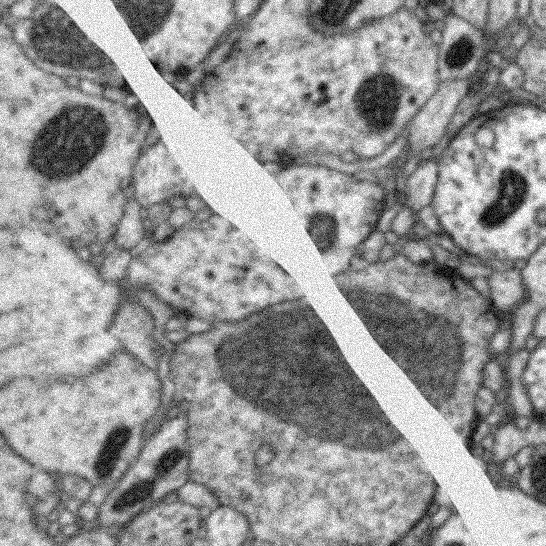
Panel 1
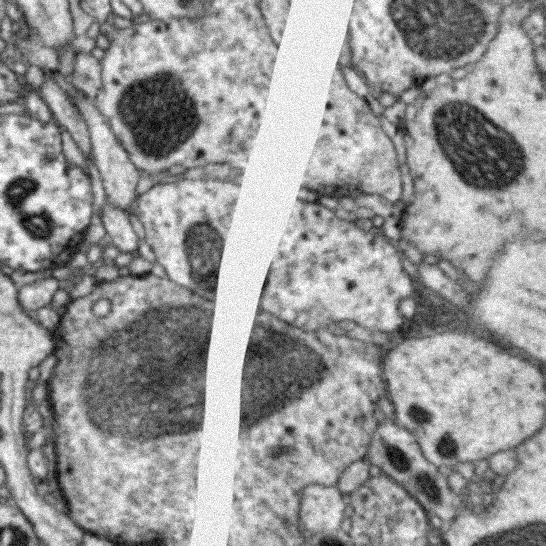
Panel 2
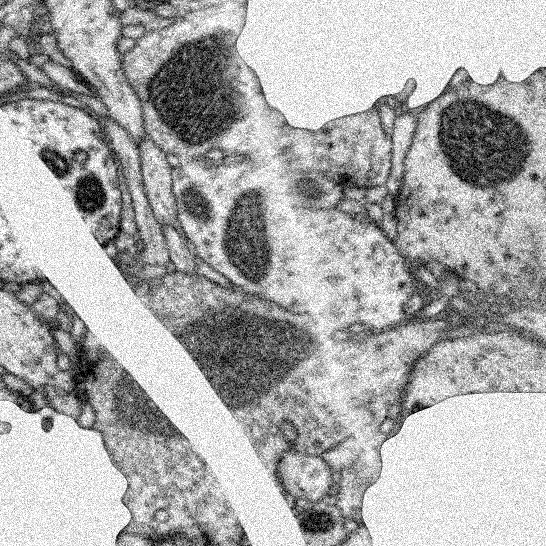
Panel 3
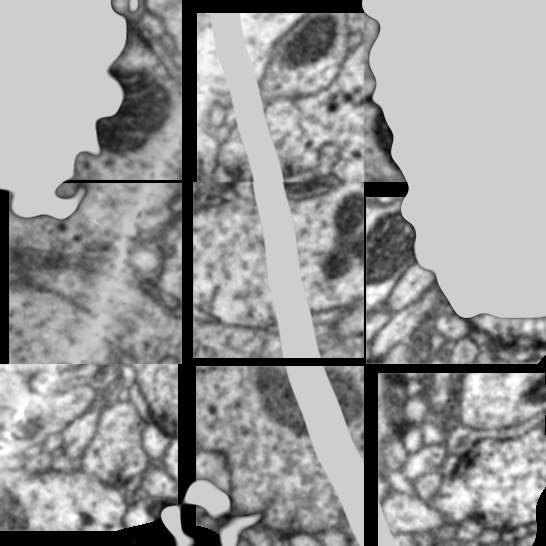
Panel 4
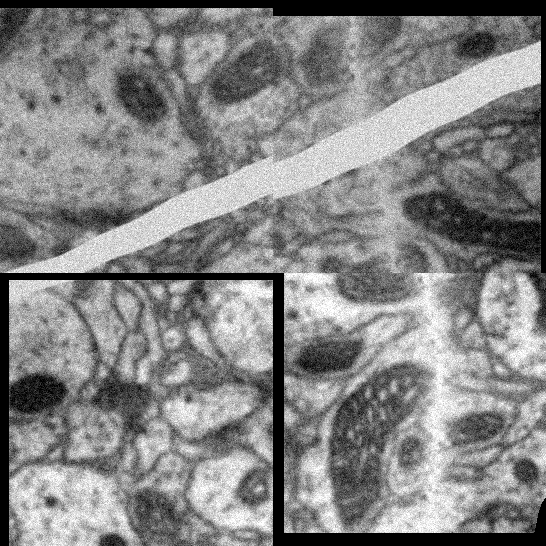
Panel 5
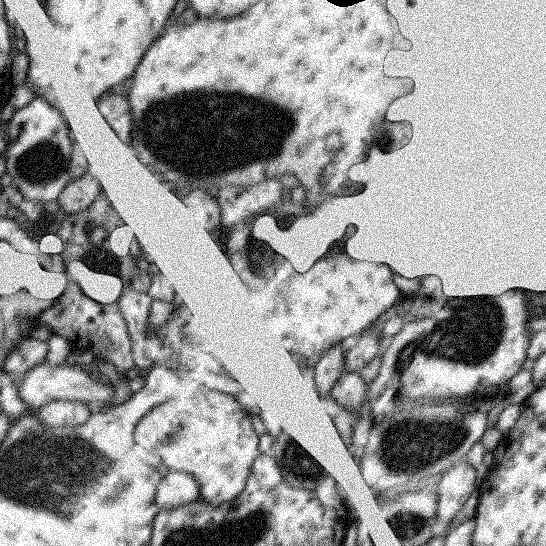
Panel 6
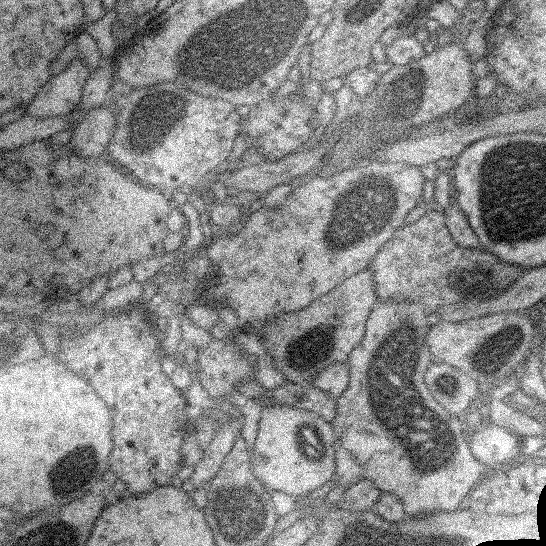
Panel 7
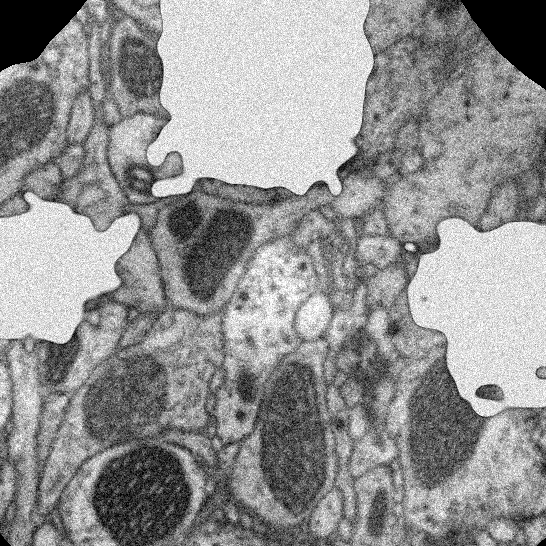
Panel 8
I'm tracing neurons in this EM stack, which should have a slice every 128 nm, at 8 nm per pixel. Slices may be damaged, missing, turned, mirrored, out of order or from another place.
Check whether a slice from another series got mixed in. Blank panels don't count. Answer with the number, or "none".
6

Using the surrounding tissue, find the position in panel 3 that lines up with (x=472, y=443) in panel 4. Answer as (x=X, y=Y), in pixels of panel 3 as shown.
(x=33, y=389)

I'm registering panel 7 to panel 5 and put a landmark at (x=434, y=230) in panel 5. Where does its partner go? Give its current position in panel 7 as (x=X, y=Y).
(x=392, y=146)

